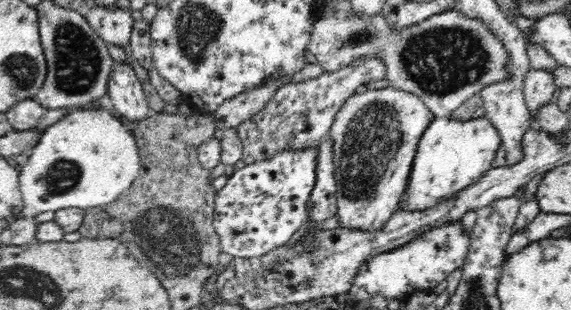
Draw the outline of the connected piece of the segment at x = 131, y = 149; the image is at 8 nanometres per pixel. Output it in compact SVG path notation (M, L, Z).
M74 109L42 131L37 145L29 154L27 163L19 167L18 182L24 201L24 208L19 216L35 217L45 211L56 212L65 208L79 210L99 208L114 202L137 179L142 169L140 157L133 131L125 120L113 116L104 109Z

